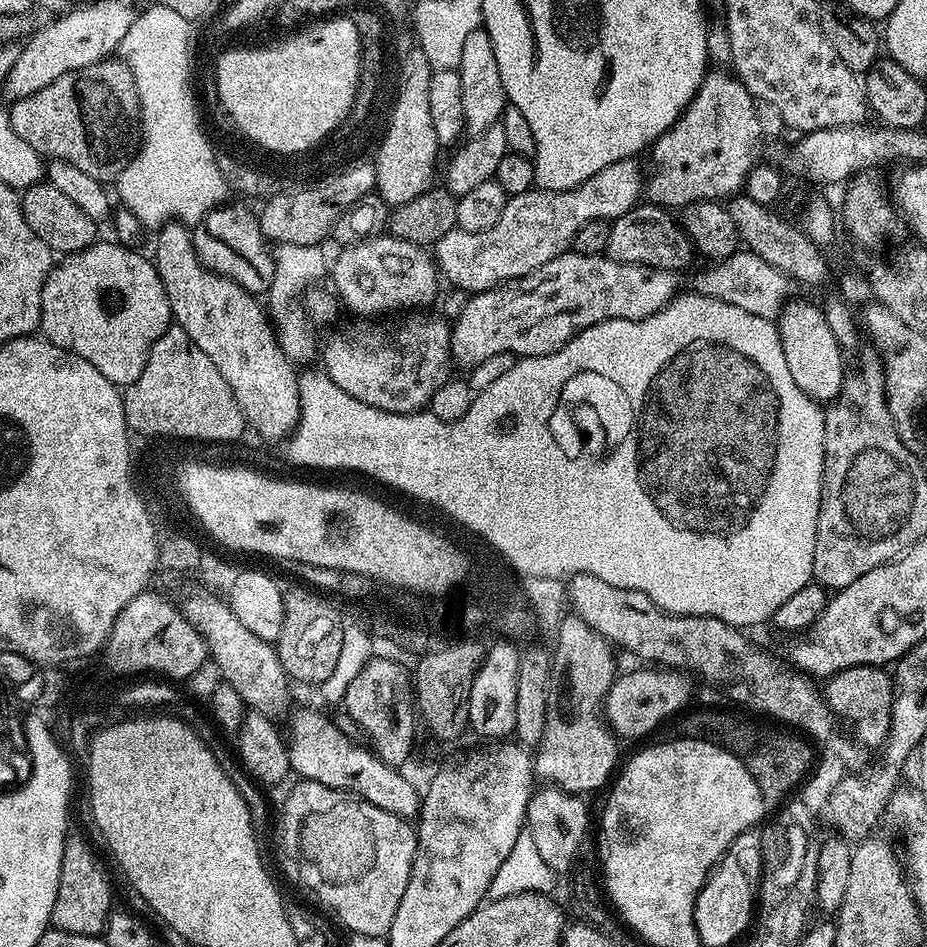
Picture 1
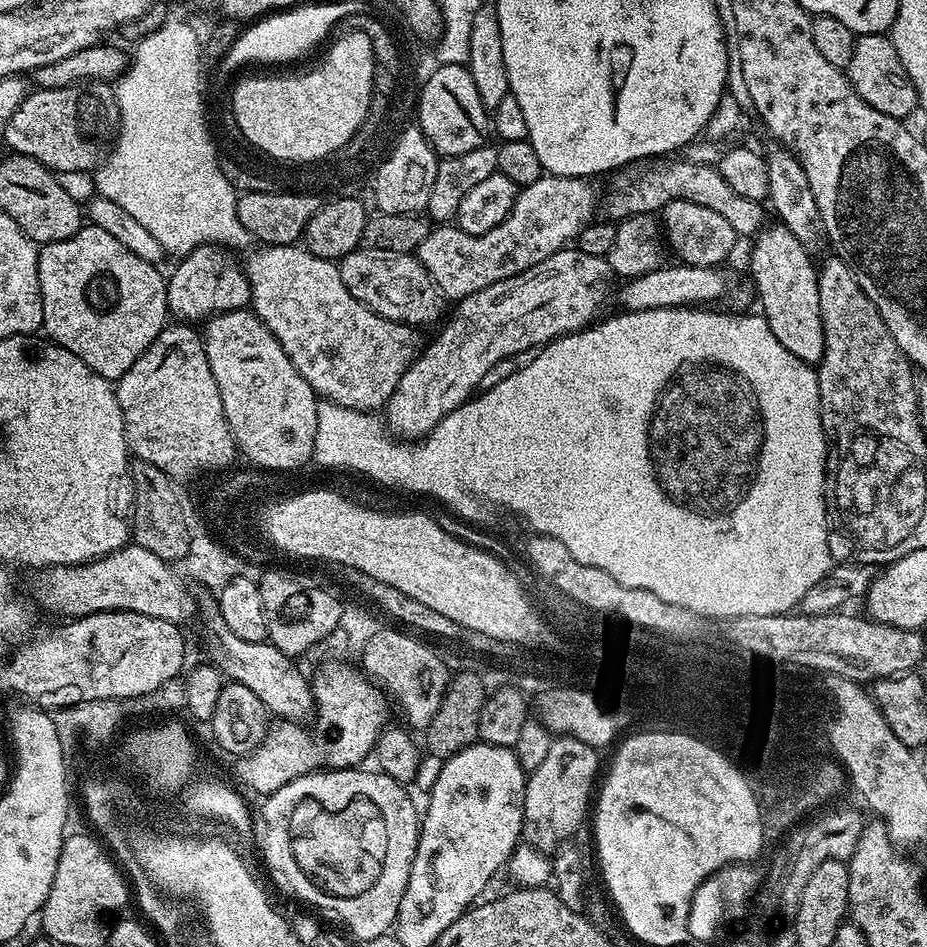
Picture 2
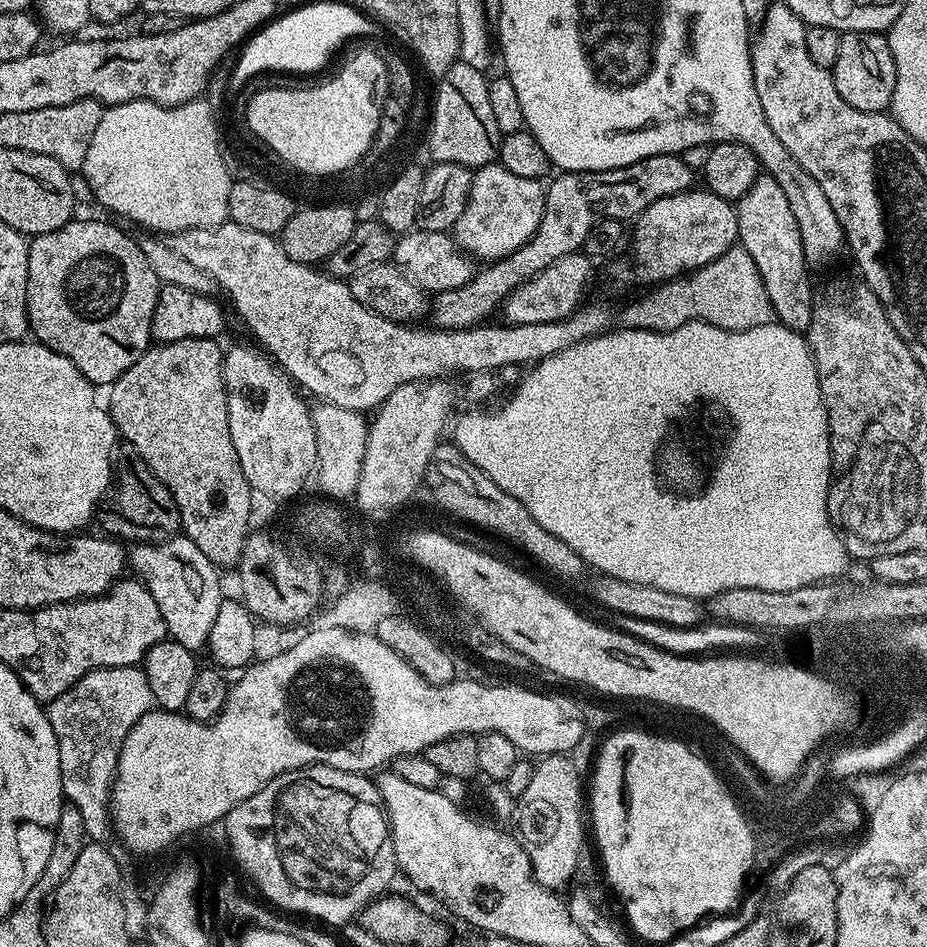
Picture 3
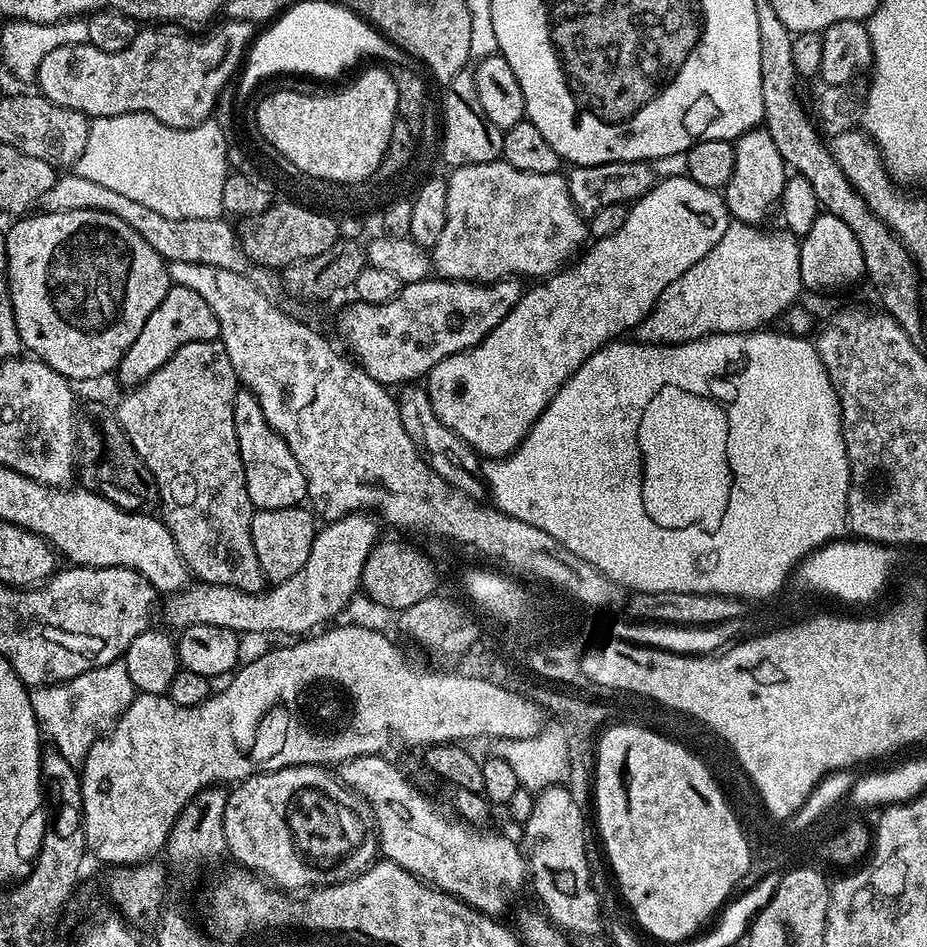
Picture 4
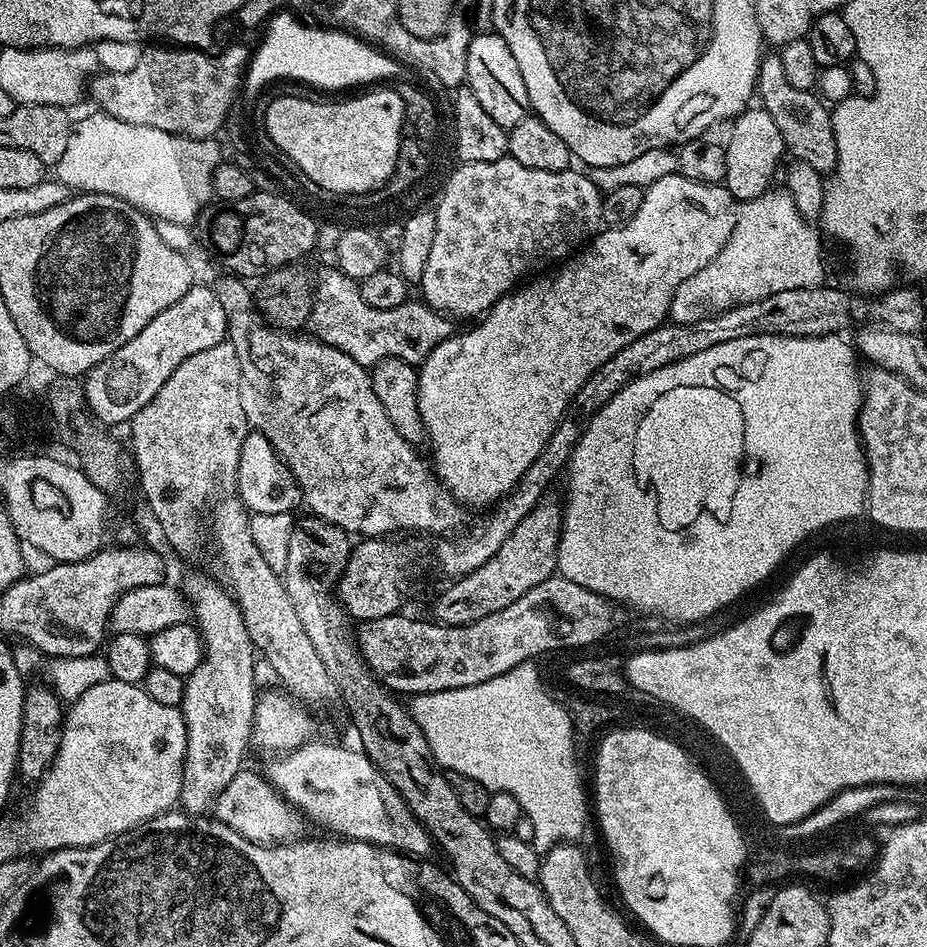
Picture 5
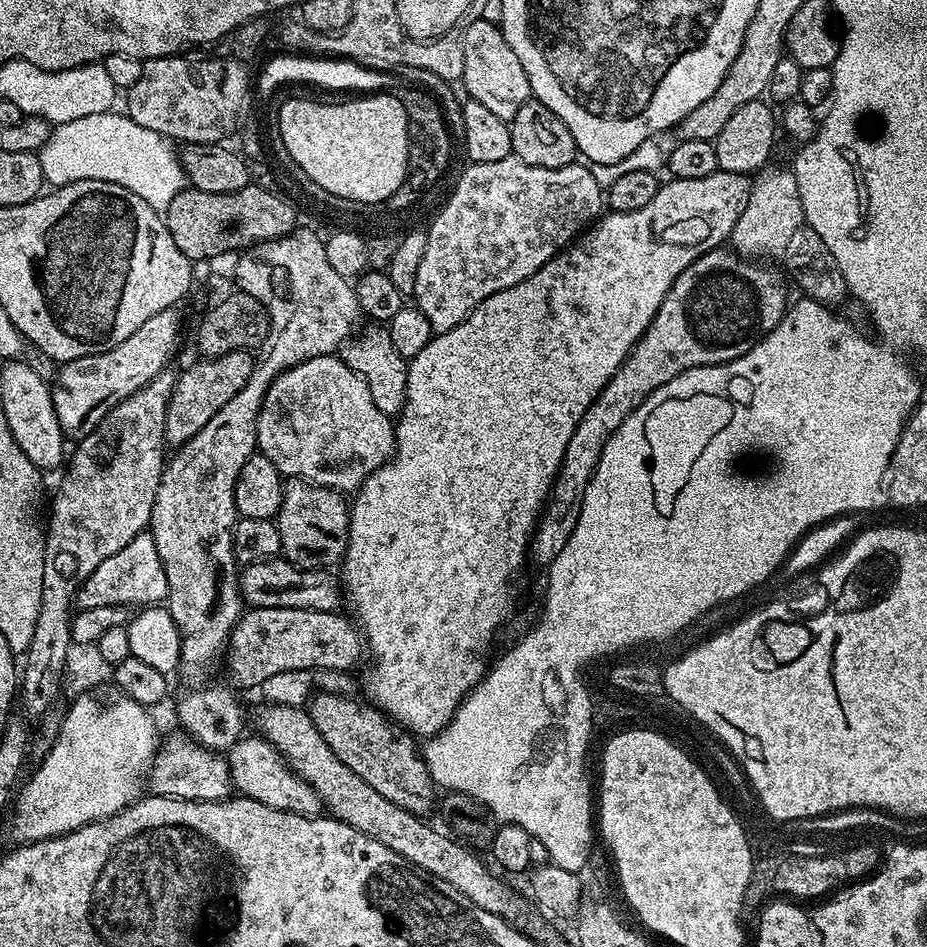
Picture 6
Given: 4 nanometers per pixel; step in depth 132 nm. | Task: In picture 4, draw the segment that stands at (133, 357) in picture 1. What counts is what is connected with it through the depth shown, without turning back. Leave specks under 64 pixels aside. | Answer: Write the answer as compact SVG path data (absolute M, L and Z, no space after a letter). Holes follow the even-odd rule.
M40 210L13 224L16 225L2 236L2 243L6 246L8 293L21 345L70 382L96 380L107 372L115 373L134 338L142 334L146 318L166 298L170 281L165 260L142 234L130 230L122 218L114 218L114 214L102 210Z

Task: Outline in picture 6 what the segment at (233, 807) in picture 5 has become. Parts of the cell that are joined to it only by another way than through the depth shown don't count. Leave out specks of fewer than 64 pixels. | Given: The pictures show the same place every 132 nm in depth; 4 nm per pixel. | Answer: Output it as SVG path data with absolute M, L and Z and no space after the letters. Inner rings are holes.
M191 736L163 737L156 749L156 757L146 777L147 787L153 796L173 796L175 800L201 800L214 802L229 799L233 791L232 775L228 769L227 759L221 753L209 751L196 743Z

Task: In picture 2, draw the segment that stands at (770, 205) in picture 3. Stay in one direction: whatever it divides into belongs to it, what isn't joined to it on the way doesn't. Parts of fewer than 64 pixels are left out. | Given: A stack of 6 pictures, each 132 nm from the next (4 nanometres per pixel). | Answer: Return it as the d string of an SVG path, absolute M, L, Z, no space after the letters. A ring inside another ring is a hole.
M769 223L756 233L752 244L752 280L760 295L759 311L774 330L774 338L802 362L819 365L824 353L822 310L818 306L817 265L808 257L809 249L786 226ZM772 224L772 225L771 225ZM753 243L753 244L752 244Z

